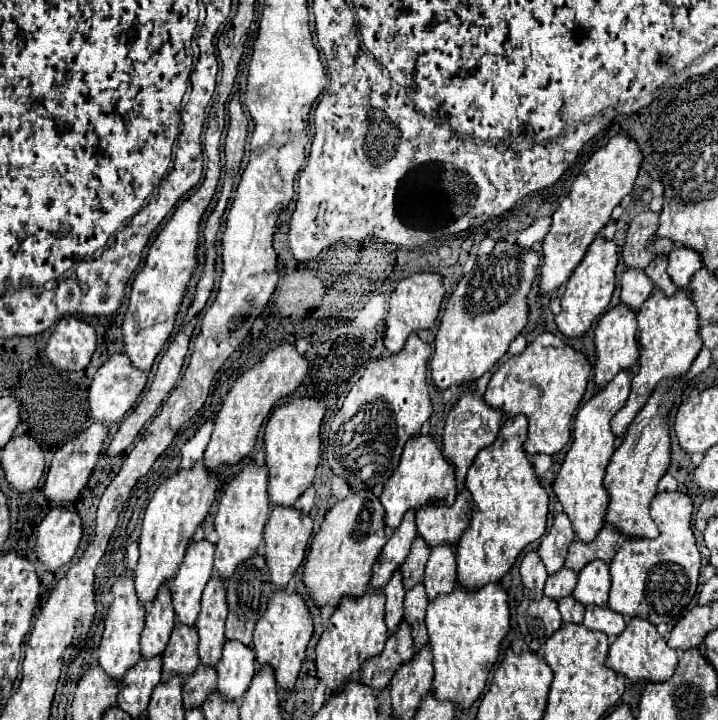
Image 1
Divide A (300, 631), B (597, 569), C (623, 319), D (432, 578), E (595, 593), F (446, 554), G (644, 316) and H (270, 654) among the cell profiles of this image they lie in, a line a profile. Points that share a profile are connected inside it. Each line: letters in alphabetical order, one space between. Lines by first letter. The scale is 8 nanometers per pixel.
A H
B E
C
D F
G

